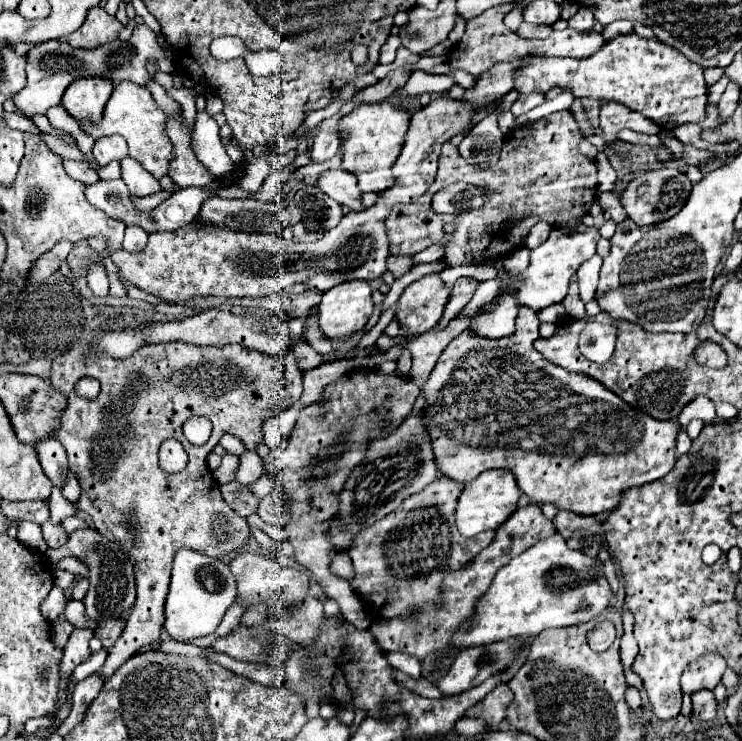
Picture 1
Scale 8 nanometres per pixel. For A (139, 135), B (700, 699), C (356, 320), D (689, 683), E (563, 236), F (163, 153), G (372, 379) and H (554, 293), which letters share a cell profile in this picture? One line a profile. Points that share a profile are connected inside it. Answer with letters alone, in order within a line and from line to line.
A F
B
C
D
E H
G

